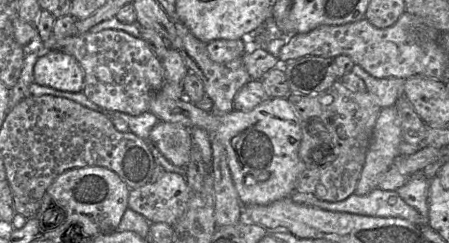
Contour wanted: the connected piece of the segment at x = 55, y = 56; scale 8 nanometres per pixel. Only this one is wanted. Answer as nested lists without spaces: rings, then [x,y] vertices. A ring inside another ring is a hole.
[[[47,50],[38,57],[33,69],[34,82],[38,85],[67,91],[82,92],[85,74],[70,54],[59,50]]]

